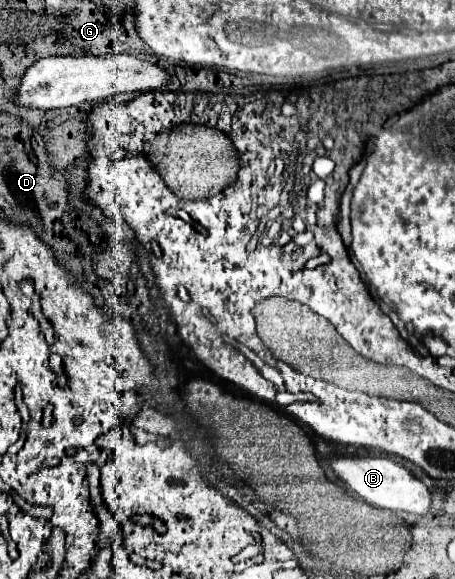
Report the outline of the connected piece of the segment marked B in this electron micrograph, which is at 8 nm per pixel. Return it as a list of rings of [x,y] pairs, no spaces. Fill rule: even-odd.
[[[337,457],[331,461],[331,467],[345,481],[345,485],[369,505],[389,511],[407,511],[419,517],[427,515],[431,509],[429,489],[409,469],[387,457]]]

